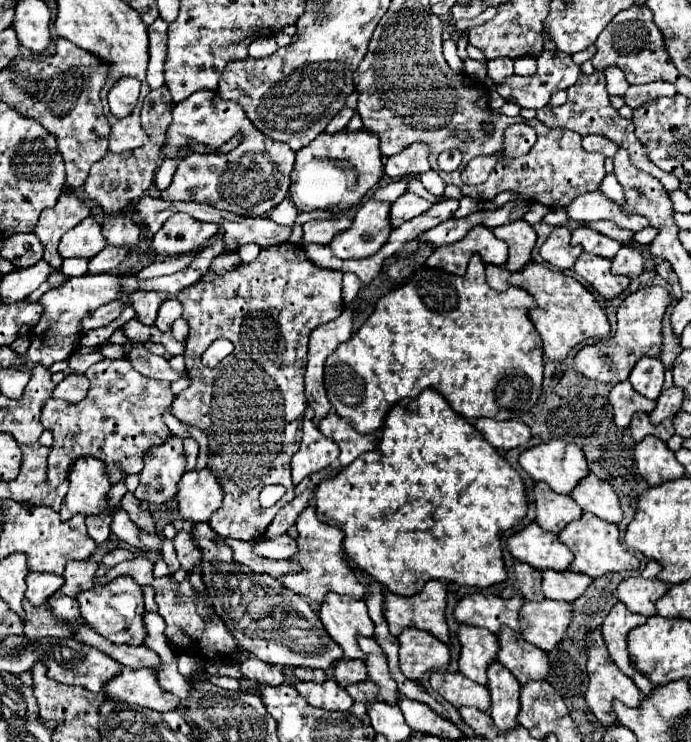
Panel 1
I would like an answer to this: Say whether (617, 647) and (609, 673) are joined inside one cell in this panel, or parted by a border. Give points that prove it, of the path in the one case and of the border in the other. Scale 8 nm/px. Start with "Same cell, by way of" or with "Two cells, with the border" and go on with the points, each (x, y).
Two cells, with the border (600, 631), (607, 645), (611, 660), (615, 662), (619, 670), (623, 671), (625, 676), (631, 678), (637, 685), (637, 688), (642, 692), (643, 698)

